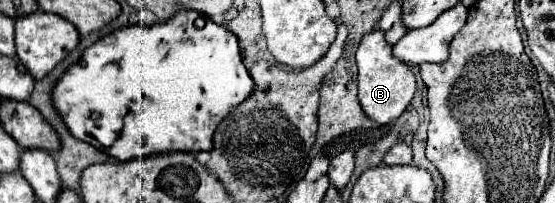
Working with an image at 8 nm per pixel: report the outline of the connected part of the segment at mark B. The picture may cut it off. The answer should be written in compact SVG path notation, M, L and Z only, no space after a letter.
M372 31L364 35L356 51L356 63L358 63L358 101L362 111L382 125L398 119L416 91L416 77L408 65L392 57L392 45L386 43L382 31Z

